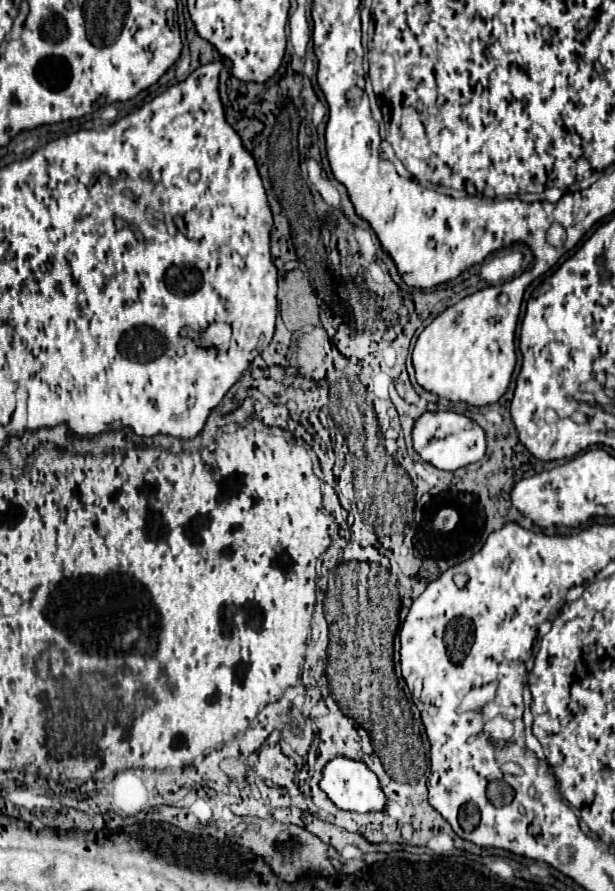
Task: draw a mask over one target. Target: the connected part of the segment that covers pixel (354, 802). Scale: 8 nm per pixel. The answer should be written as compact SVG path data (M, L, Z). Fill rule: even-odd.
M333 757L331 761L327 761L321 771L319 787L343 811L355 811L355 813L383 811L387 803L387 797L381 789L377 775L363 761L355 761L349 757Z

